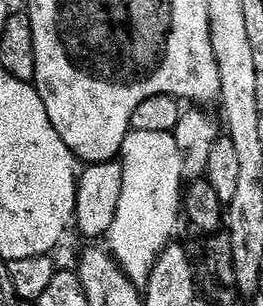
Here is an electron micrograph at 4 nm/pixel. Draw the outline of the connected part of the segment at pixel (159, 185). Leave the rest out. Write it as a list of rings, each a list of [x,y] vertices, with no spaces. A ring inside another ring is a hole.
[[[128,130],[121,151],[121,200],[117,208],[117,216],[113,220],[109,231],[109,249],[114,254],[124,272],[131,277],[136,286],[146,287],[150,274],[154,270],[155,262],[167,246],[171,245],[176,237],[175,229],[181,222],[181,207],[185,202],[185,181],[182,176],[182,156],[177,146],[174,133],[141,132]]]

